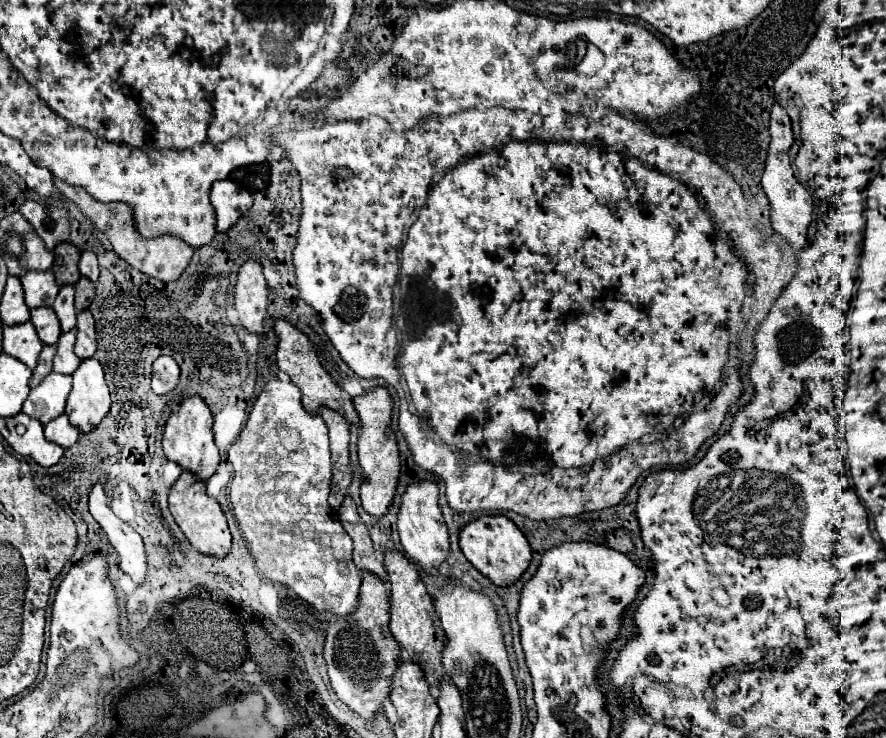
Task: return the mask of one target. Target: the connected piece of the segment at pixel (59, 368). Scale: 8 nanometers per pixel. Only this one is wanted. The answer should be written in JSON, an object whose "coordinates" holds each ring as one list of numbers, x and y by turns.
{"coordinates":[[76,328,70,332,62,332,60,340,56,344,58,352,54,356,54,370,60,374,72,374,80,366,80,358,74,354,74,340,76,340]]}

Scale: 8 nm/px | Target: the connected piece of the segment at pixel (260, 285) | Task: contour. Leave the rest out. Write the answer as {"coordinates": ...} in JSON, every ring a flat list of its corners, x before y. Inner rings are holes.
{"coordinates":[[246,260,236,274,234,308,248,332,262,334,262,322,268,306,268,284,258,260]]}

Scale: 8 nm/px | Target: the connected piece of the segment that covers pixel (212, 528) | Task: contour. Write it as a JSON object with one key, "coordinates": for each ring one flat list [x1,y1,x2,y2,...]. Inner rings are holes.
{"coordinates":[[182,472,182,476,174,482,174,486,170,488,170,496,168,496,168,508,170,508,170,514,174,516,176,524,188,538,188,542,198,552,210,554,216,558,222,558,228,552,232,536,228,530,224,512,222,512,220,504,206,494,206,484,202,480,196,480,196,476,192,476,192,472]]}

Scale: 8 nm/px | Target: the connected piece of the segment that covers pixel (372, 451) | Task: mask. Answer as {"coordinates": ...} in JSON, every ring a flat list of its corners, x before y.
{"coordinates":[[374,386,362,396,354,398,354,408,360,416,360,436,358,436,358,462,364,474,360,496,362,496,362,508,372,516,386,514,394,492,396,482,400,474,400,458,398,458,398,446,396,436,390,430,390,418,392,418,392,398,384,386]]}

